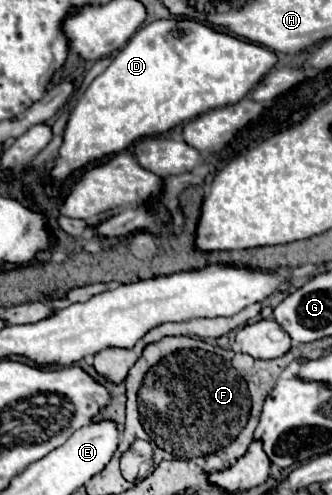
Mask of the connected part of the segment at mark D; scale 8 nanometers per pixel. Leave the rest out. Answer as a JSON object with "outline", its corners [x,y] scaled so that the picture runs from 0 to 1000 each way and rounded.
{"outline":[[[566,36],[470,40],[428,53],[217,222],[193,291],[163,323],[157,376],[139,376],[139,388],[175,396],[187,368],[277,323],[367,307],[422,279],[494,271],[633,218],[711,210],[825,129],[819,101]]]}

